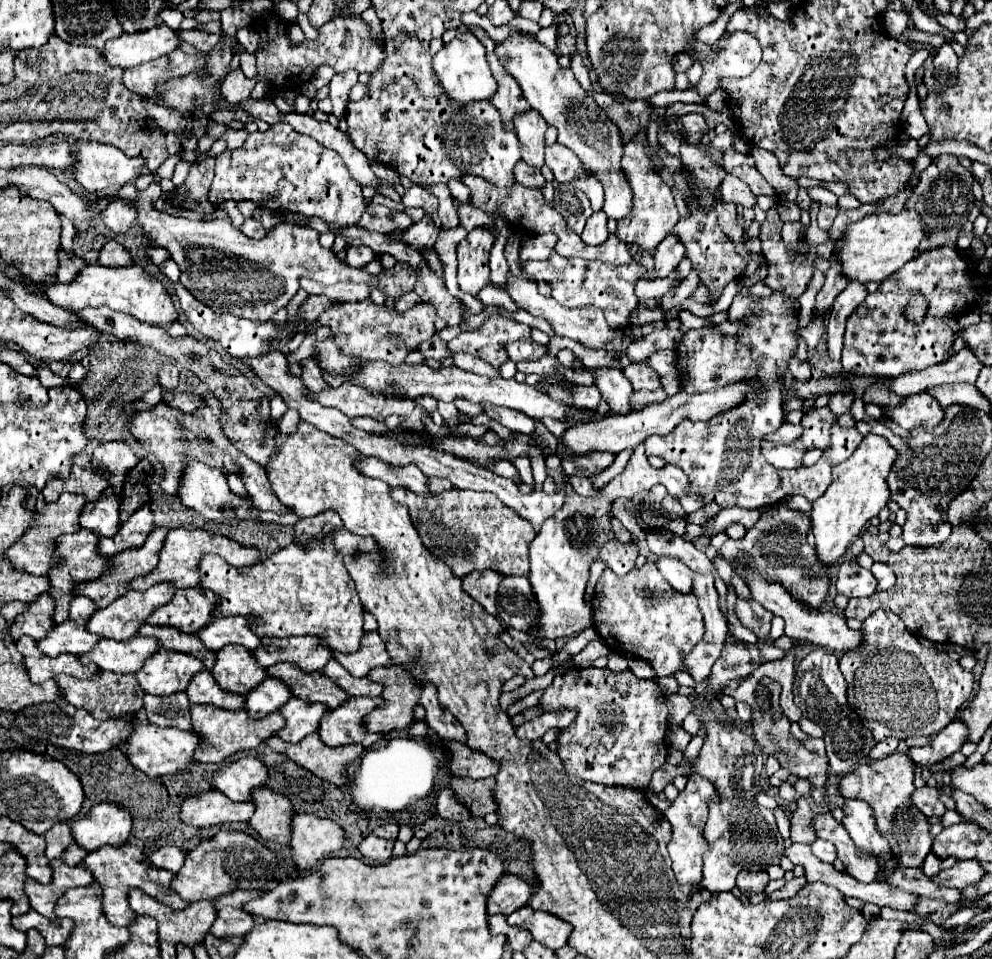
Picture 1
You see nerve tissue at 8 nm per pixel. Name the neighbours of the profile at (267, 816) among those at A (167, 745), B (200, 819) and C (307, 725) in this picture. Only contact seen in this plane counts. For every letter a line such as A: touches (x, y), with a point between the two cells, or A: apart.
A: apart
B: touches (253, 810)
C: apart

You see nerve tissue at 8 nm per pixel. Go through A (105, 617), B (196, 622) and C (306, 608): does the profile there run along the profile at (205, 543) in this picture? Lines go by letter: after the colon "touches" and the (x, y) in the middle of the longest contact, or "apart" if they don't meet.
A: touches (153, 586)
B: touches (186, 587)
C: touches (221, 559)

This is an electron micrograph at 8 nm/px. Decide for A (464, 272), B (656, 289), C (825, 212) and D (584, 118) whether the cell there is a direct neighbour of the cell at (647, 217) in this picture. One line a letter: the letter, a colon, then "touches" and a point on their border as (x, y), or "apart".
A: apart
B: apart
C: apart
D: touches (626, 182)

